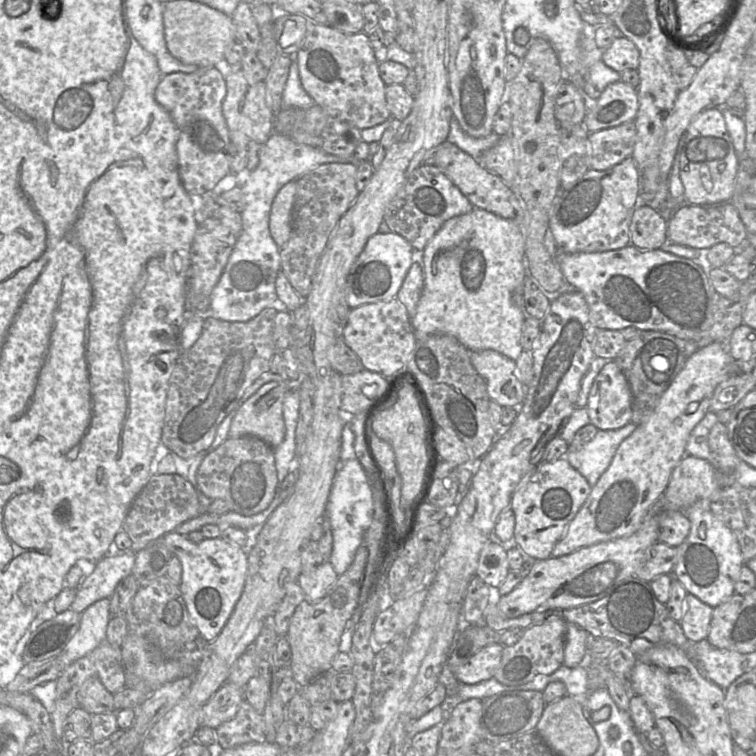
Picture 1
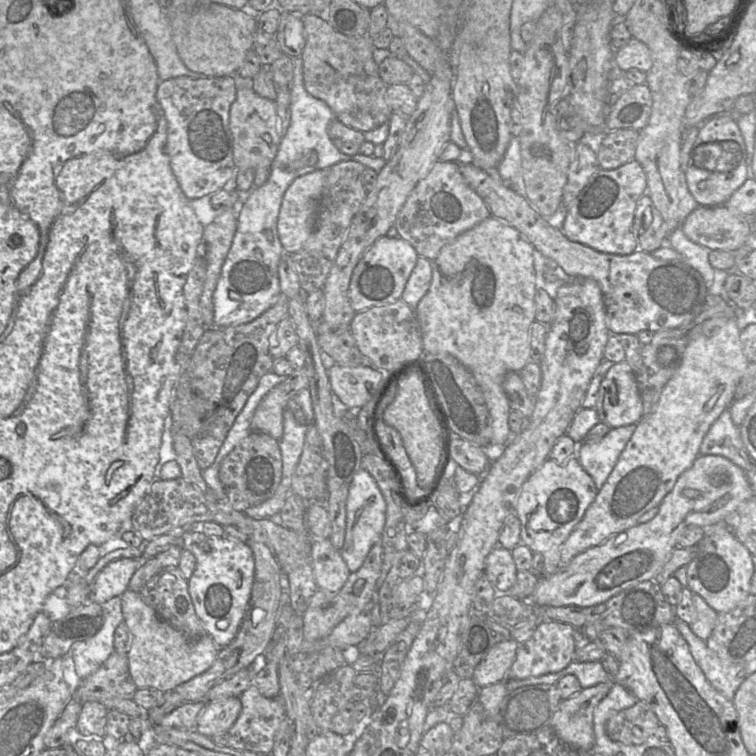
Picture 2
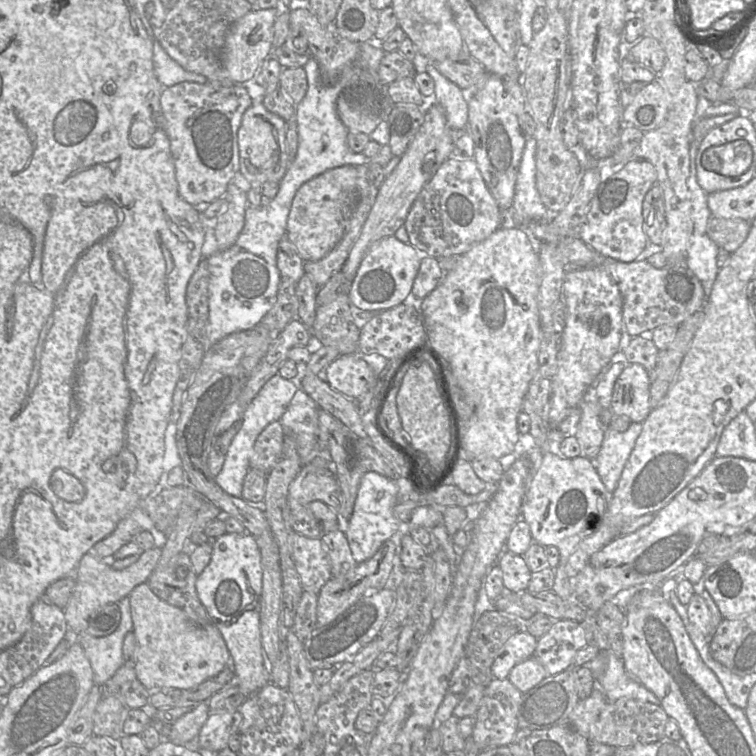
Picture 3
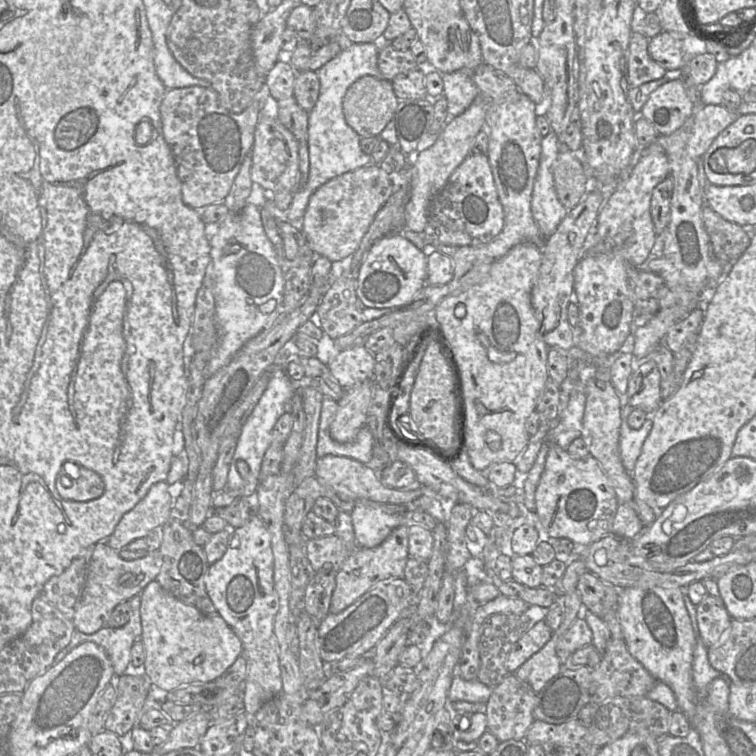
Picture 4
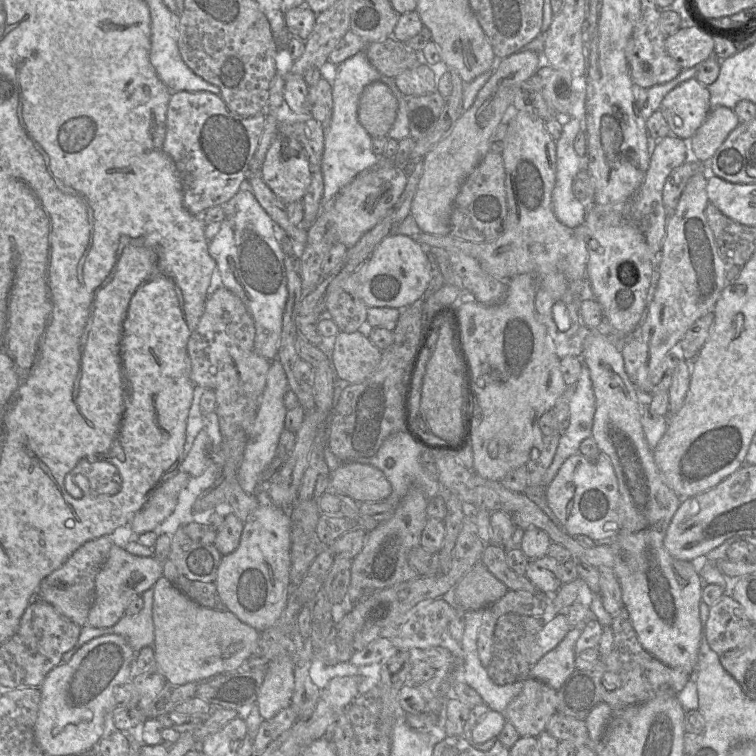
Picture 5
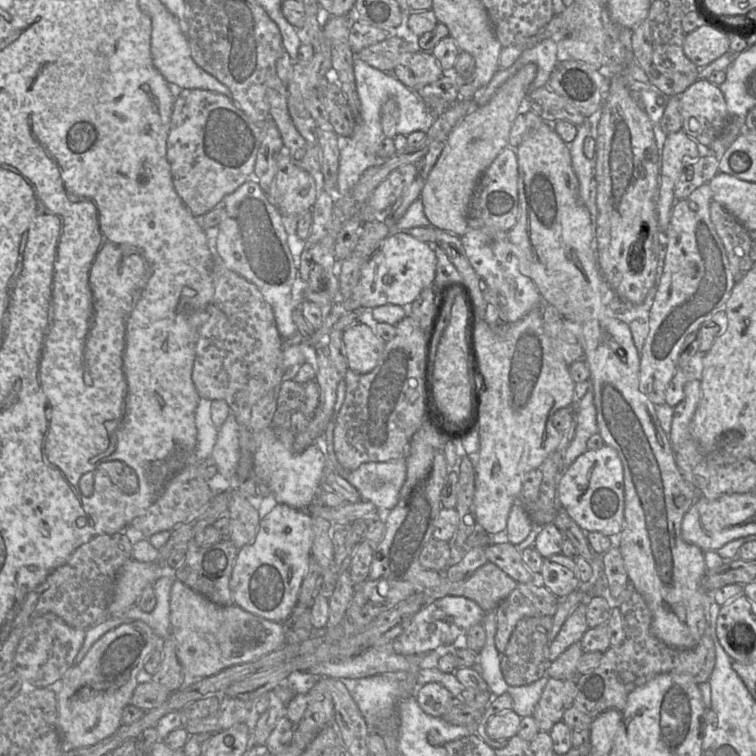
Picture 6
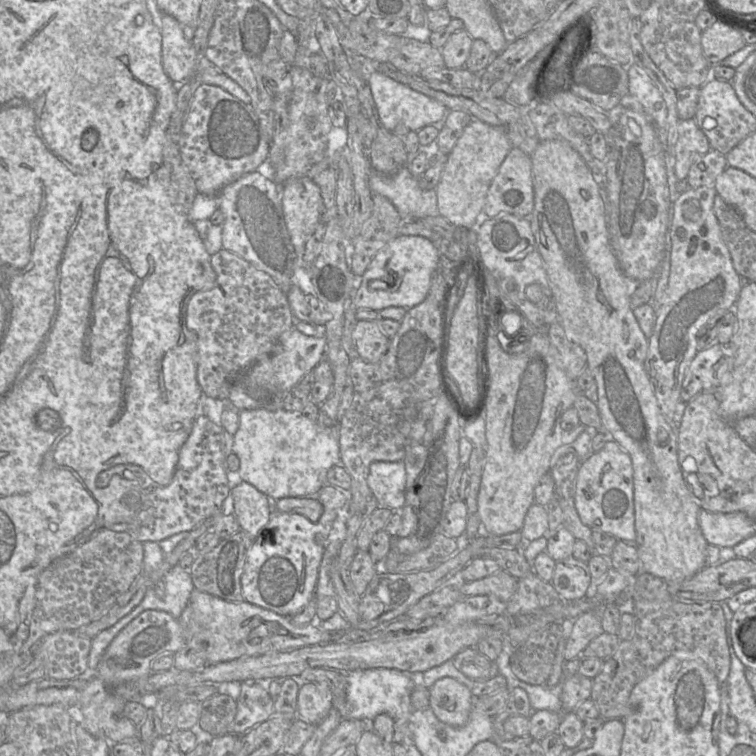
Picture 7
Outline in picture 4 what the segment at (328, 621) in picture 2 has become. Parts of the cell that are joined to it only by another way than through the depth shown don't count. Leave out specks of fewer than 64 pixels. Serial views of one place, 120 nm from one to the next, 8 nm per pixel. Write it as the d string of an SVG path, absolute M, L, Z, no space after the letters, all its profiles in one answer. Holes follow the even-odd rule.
M401 525L394 529L380 545L374 548L357 548L349 555L336 573L336 586L331 597L329 613L338 614L342 612L382 581L403 578L409 556L409 528L407 525Z

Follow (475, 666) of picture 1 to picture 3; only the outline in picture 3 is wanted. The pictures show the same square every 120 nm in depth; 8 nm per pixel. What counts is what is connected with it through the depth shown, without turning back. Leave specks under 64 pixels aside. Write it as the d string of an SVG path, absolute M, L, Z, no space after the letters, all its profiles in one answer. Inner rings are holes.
M521 631L513 635L499 650L491 666L494 679L507 679L513 667L531 658L537 640L527 631Z

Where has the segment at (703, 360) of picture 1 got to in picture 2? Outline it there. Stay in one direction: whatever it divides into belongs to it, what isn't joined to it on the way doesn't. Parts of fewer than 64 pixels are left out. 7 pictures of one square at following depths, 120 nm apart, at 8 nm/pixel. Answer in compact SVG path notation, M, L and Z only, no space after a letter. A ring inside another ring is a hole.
M714 317L704 321L692 333L692 340L684 351L682 363L664 387L655 410L643 416L622 451L619 459L581 521L574 527L561 547L561 566L566 566L578 554L597 546L608 538L638 524L638 519L659 506L672 490L678 477L689 469L700 455L701 443L714 421L734 401L734 392L749 361L740 341L740 329L735 319Z

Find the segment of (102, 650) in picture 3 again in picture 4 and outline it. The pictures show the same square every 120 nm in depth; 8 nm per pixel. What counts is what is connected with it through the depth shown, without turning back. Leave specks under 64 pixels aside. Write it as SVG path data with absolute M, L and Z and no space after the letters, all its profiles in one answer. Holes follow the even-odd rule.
M141 594L126 602L130 603L131 616L125 625L119 628L103 627L93 634L84 634L75 629L70 643L55 657L53 666L60 663L78 645L92 641L106 652L116 677L126 674L131 662L131 648L136 641L141 641Z

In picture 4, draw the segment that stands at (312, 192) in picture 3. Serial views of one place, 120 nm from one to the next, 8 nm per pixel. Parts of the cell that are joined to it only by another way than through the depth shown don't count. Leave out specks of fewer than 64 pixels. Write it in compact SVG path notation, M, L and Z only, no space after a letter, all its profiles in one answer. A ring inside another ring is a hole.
M378 165L363 166L330 179L310 196L302 223L307 243L316 255L324 256L332 263L353 255L376 214L393 193L390 173Z

